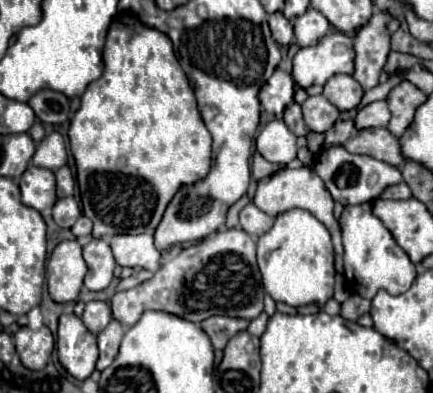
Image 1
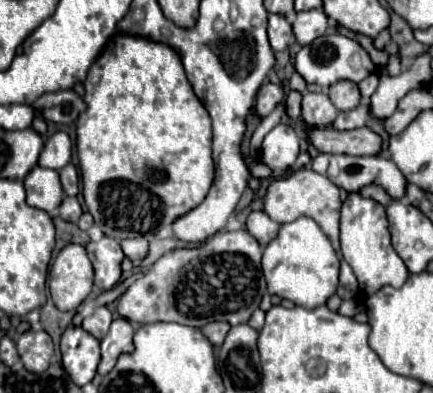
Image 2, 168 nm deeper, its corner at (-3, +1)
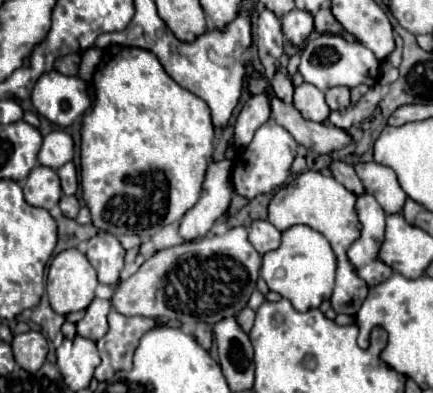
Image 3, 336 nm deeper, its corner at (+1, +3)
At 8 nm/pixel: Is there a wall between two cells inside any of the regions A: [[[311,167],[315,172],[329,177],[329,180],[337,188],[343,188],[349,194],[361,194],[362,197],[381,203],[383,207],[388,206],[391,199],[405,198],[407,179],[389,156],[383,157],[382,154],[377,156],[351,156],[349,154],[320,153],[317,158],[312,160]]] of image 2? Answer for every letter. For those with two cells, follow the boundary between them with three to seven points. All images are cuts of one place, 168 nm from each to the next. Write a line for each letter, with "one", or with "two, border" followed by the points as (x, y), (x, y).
A: two, border (357, 192), (365, 185), (377, 183), (391, 198)

